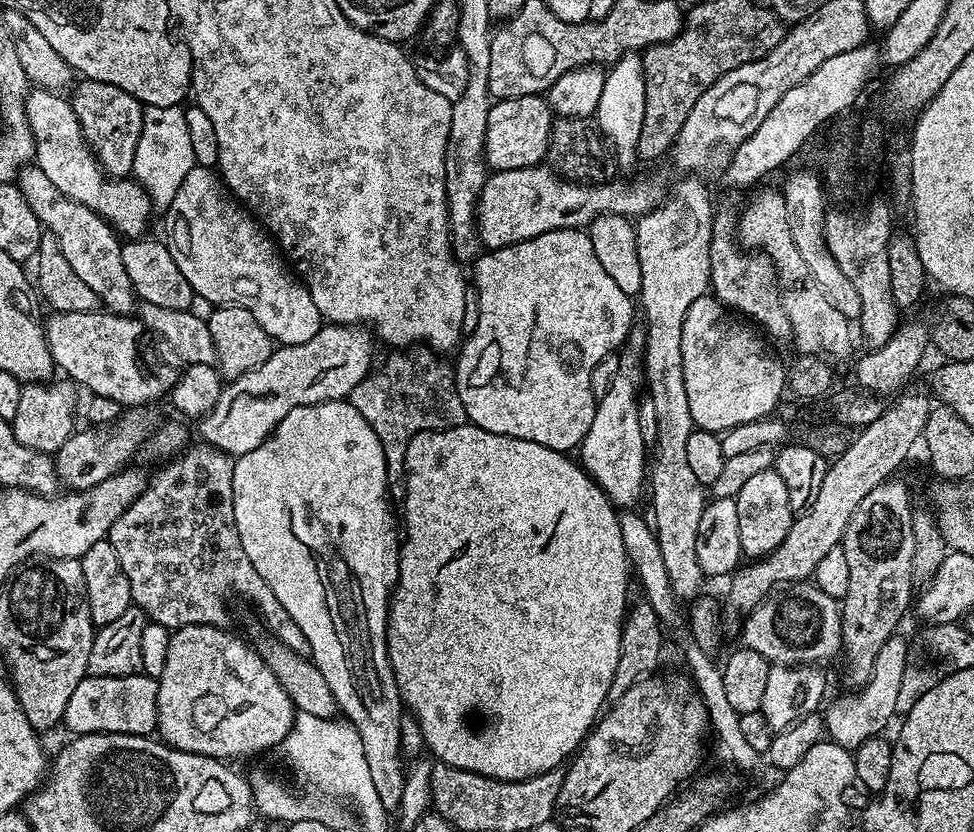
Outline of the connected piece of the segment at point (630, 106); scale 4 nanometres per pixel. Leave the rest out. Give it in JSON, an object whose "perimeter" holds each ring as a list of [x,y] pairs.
{"perimeter":[[[629,54],[607,69],[602,86],[602,98],[598,102],[598,110],[594,117],[594,123],[599,128],[601,137],[614,153],[615,167],[617,164],[620,168],[628,168],[632,163],[637,163],[636,147],[638,134],[642,134],[642,118],[646,118],[644,62],[639,55]]]}

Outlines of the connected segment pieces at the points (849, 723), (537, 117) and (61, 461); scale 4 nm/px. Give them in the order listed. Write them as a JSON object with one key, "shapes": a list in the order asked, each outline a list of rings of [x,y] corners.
{"shapes":[[[[903,635],[891,636],[878,650],[878,658],[874,662],[874,670],[864,687],[855,693],[853,700],[836,700],[827,705],[828,712],[823,713],[826,736],[829,741],[843,748],[855,750],[870,738],[881,735],[884,727],[896,716],[896,707],[900,704],[900,692],[905,691],[904,672],[910,665],[908,644]]],[[[543,95],[495,101],[486,124],[484,163],[498,172],[537,167],[547,157],[553,119],[553,110]]],[[[132,406],[116,420],[114,426],[85,426],[86,428],[82,429],[81,432],[80,429],[73,431],[68,441],[54,454],[57,481],[63,487],[65,484],[65,489],[78,492],[106,482],[106,478],[110,478],[131,461],[128,459],[147,442],[148,435],[159,426],[160,416],[154,409],[155,407],[152,406]]]]}

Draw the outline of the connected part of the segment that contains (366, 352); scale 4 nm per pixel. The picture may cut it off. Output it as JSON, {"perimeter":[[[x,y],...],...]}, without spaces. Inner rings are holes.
{"perimeter":[[[325,323],[310,342],[277,347],[256,368],[236,380],[227,381],[220,389],[218,402],[199,421],[199,439],[233,458],[250,454],[298,406],[343,400],[373,371],[374,336],[358,324]]]}

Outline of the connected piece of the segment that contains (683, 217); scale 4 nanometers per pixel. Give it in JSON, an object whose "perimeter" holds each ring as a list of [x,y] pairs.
{"perimeter":[[[680,184],[676,189],[669,191],[661,200],[657,208],[653,208],[646,216],[639,217],[635,221],[636,241],[638,242],[638,262],[642,265],[642,286],[640,287],[640,295],[638,297],[638,308],[644,311],[644,321],[642,327],[644,330],[644,351],[642,353],[642,380],[646,385],[646,398],[650,402],[654,402],[655,421],[657,422],[657,440],[656,444],[650,448],[650,492],[652,488],[652,516],[651,523],[654,525],[655,536],[657,538],[658,547],[662,554],[662,559],[666,564],[666,572],[669,574],[670,586],[673,594],[680,602],[691,602],[701,595],[700,588],[706,583],[706,577],[702,566],[698,566],[698,522],[702,518],[702,510],[706,503],[705,485],[698,482],[698,477],[690,470],[690,462],[686,462],[686,442],[690,438],[690,434],[694,431],[694,425],[690,416],[690,403],[686,398],[685,381],[682,376],[682,324],[686,319],[686,312],[690,309],[698,298],[709,295],[712,279],[710,278],[710,242],[712,241],[712,221],[714,219],[714,207],[712,208],[712,200],[708,197],[708,190],[702,184]]]}

